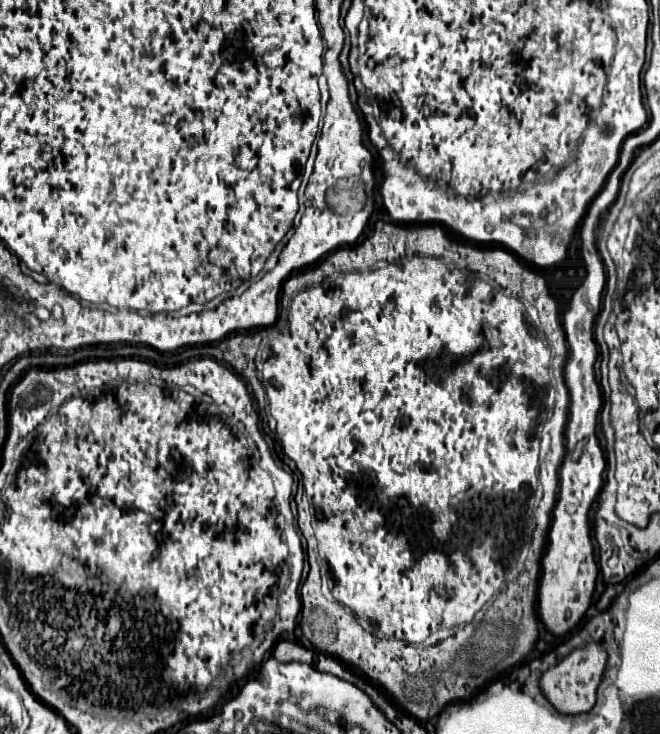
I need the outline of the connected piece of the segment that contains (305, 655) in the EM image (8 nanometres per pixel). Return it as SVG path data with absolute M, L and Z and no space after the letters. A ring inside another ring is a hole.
M283 640L283 642L279 642L275 646L273 656L279 662L283 662L283 664L285 662L307 662L307 664L313 664L313 652L311 650L299 646L295 642L287 642L287 640Z

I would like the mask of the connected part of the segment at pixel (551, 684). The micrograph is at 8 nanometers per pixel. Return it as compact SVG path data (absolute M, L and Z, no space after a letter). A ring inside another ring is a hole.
M589 644L589 646L581 646L573 650L571 658L569 656L563 658L555 668L547 670L541 676L543 694L563 714L581 714L591 710L595 704L595 690L605 670L605 660L607 660L607 654L597 644Z

